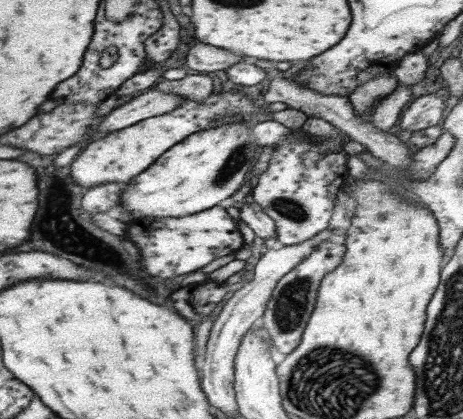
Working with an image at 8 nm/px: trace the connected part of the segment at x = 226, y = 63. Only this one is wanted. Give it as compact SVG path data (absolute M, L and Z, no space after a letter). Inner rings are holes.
M195 44L189 48L189 54L185 56L185 66L189 66L191 70L199 70L199 72L213 72L213 70L225 70L239 60L241 60L239 56L233 56L225 52L223 48Z

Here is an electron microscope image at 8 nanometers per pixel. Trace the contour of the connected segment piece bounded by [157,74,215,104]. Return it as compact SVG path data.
M185 76L181 80L165 80L161 78L157 88L159 90L165 90L165 92L177 92L177 94L183 94L187 96L191 102L197 102L197 104L205 104L203 100L207 100L211 96L211 92L215 92L215 88L211 88L211 82L207 76Z

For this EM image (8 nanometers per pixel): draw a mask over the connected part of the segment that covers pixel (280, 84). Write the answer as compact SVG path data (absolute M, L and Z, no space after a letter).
M253 60L253 64L261 66L267 70L267 78L269 78L269 90L271 92L281 92L281 94L265 94L265 100L269 104L273 102L283 102L287 108L297 108L299 112L303 112L307 118L323 118L327 124L339 128L345 136L349 136L353 142L361 144L371 156L387 162L389 166L397 166L397 168L403 168L405 164L409 164L409 150L405 148L403 142L399 142L395 136L387 134L387 132L381 132L377 128L371 126L371 122L363 122L361 118L353 116L353 106L349 102L349 98L341 98L341 96L323 96L319 92L313 92L309 88L301 88L299 84L293 84L291 80L283 80L281 78L281 72L277 72L275 68L269 68L269 62L263 62L263 60Z

